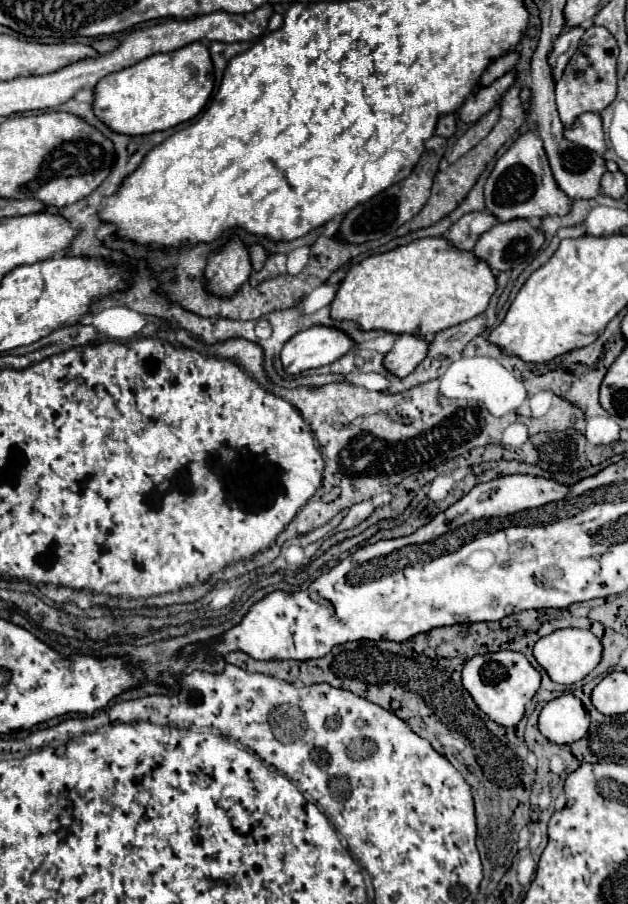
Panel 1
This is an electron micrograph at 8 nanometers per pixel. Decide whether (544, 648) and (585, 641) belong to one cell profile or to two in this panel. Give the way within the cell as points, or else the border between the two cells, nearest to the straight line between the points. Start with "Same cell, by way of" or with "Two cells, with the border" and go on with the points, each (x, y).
Same cell, by way of (565, 645)

